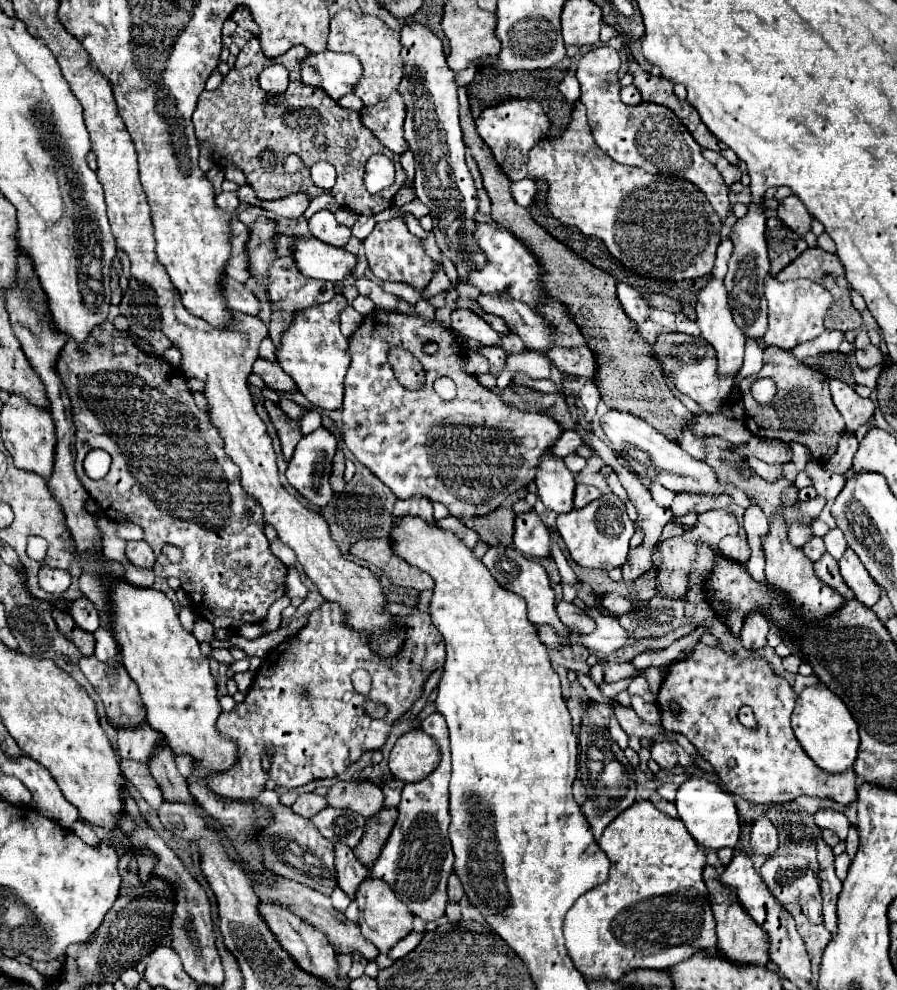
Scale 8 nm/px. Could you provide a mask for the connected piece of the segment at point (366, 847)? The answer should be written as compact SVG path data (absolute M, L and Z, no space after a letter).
M384 807L378 815L374 815L366 821L364 837L354 847L354 855L362 865L370 867L378 859L396 819L398 819L398 809L396 807Z

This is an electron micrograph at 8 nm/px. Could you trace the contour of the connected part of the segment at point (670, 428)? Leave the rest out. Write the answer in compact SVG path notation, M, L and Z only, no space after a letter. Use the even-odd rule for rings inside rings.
M458 87L458 99L460 99L460 125L464 131L464 143L470 149L482 179L484 189L492 201L492 219L498 225L506 225L508 229L514 229L542 257L542 265L546 265L546 285L550 285L550 293L554 293L554 299L566 303L570 307L570 313L574 321L578 323L580 331L584 333L590 349L594 349L598 357L598 385L602 389L602 401L608 405L608 409L618 409L632 413L638 419L648 421L654 429L658 429L662 435L678 443L678 437L686 431L686 425L692 421L692 413L674 397L672 389L666 385L662 371L658 369L658 363L652 359L652 347L636 333L636 323L622 313L622 305L618 305L616 297L616 279L590 265L582 257L578 257L572 249L568 249L564 243L554 239L546 229L542 229L530 215L526 207L520 207L512 193L510 193L510 179L502 173L502 169L496 165L490 147L482 141L482 137L476 131L474 117L470 113L470 101L468 101L468 87Z

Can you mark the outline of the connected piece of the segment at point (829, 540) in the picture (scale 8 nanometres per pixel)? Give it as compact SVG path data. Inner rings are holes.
M832 529L824 535L824 545L826 551L834 557L837 561L842 557L844 551L847 549L847 542L840 529Z

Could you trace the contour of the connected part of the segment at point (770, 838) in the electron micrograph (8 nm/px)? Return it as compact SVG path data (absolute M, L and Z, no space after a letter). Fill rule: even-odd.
M758 817L752 823L750 851L752 855L772 855L778 849L778 831L768 817Z

